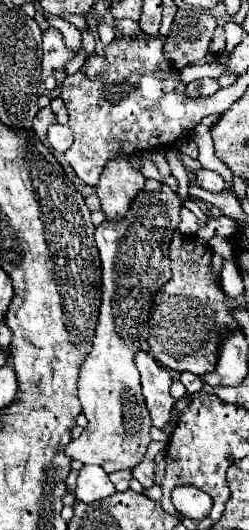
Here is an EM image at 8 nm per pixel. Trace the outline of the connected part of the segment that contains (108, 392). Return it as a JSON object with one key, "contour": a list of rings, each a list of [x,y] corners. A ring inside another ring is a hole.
{"contour":[[[162,185],[158,191],[140,191],[120,221],[106,219],[96,227],[102,259],[102,305],[92,351],[84,357],[78,379],[78,397],[88,417],[88,427],[64,447],[64,453],[80,463],[100,465],[106,473],[136,467],[152,441],[152,421],[134,359],[142,341],[148,339],[152,299],[172,279],[170,241],[178,233],[180,207],[180,197]]]}

